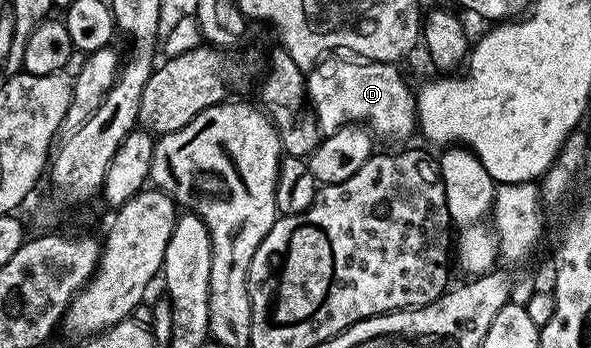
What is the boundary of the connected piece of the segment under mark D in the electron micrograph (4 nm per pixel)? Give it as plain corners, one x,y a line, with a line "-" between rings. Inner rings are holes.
337,58
322,59
307,72
307,100
317,120
317,127
322,133
334,132
350,122
367,122
370,133
377,138
382,136
385,140
405,140
412,132
418,131
417,98
414,89
409,89
409,84
405,81
404,74
397,69
400,67
396,63
368,58
333,59

